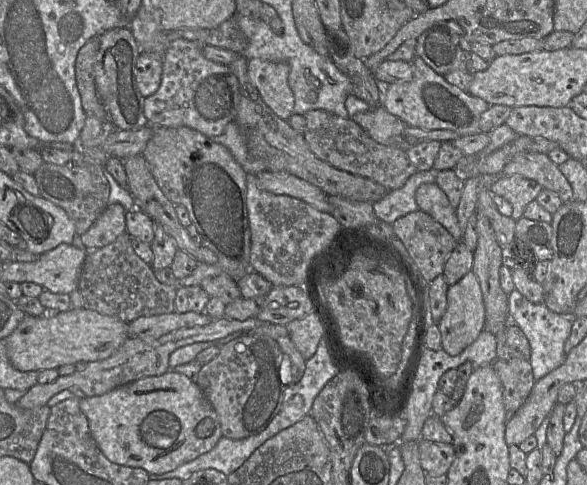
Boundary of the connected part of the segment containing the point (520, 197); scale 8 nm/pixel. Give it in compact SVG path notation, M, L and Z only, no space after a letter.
M520 175L497 176L490 180L490 191L505 199L511 206L511 218L517 221L523 217L526 206L536 200L544 189L537 182Z

